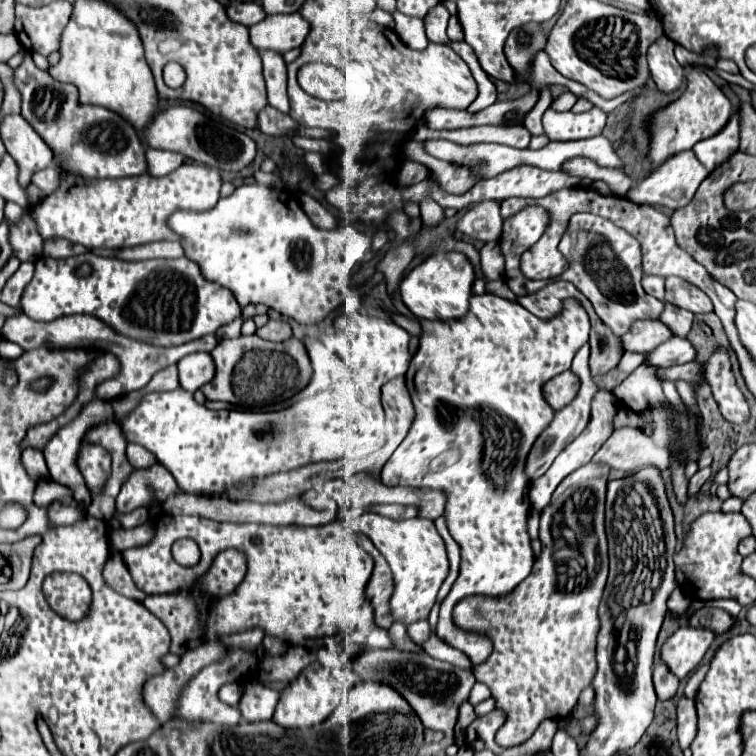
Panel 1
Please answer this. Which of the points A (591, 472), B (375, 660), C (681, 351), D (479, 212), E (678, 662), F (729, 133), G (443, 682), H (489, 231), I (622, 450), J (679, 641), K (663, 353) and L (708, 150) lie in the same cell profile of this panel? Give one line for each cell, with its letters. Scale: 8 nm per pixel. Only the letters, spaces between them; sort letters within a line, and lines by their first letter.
A
B G
C K
D H
E J
F L
I

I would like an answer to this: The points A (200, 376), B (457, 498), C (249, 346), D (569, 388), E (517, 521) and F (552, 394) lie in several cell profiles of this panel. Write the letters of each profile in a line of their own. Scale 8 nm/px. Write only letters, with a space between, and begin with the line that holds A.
A
B E
C
D F

